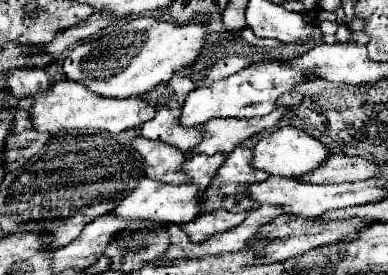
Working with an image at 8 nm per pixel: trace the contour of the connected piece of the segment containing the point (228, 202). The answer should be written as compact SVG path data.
M238 146L226 156L214 180L204 190L202 214L210 214L218 208L224 208L230 212L242 212L242 210L254 210L260 206L244 194L246 192L244 186L252 182L262 182L270 174L252 168L250 158L252 158L252 150L246 146Z

